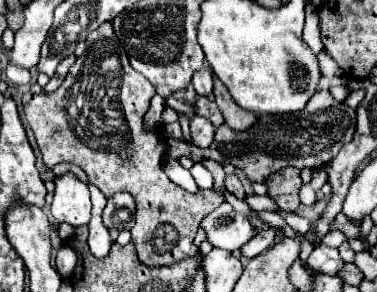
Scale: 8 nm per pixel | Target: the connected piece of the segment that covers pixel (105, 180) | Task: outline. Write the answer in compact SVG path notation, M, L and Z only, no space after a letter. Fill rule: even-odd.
M102 23L98 29L94 29L86 37L86 43L88 49L76 59L64 83L54 93L24 93L22 97L26 121L34 131L46 167L52 169L64 161L74 163L86 171L90 183L94 183L106 197L112 197L118 191L128 191L138 205L136 225L132 227L132 243L136 247L138 259L148 267L172 265L186 257L196 257L198 249L192 245L192 241L196 237L198 225L204 215L224 203L224 197L214 189L200 189L196 195L192 195L174 185L164 173L162 165L166 155L166 139L158 129L148 131L144 125L144 115L156 91L144 75L130 67L128 55L112 31L112 23Z

